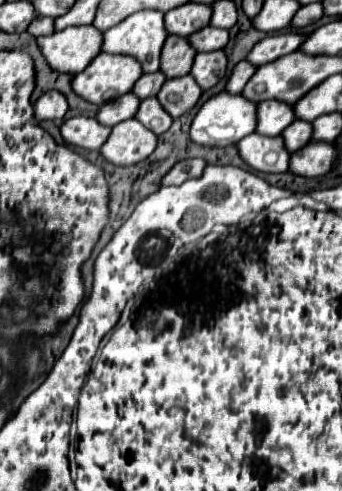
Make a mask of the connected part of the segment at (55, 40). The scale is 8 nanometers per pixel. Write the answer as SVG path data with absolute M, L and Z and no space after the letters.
M93 26L65 28L37 38L37 44L51 70L77 74L101 52L103 34Z

